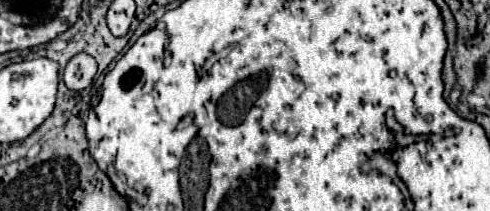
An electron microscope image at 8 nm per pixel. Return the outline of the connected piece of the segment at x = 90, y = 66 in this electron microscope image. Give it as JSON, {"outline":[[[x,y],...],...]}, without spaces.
{"outline":[[[79,52],[65,66],[63,80],[69,90],[83,90],[91,84],[95,72],[97,72],[97,62],[89,54]]]}

